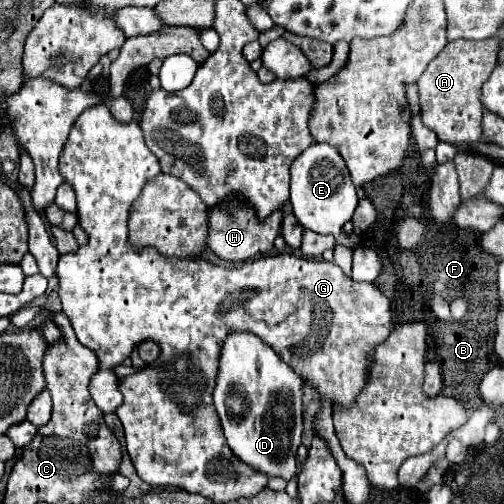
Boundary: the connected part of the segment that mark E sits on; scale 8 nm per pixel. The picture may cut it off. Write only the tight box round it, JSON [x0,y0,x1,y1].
[290,142,358,238]

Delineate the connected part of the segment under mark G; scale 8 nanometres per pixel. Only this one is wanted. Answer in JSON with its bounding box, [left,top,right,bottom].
[58,104,390,502]

